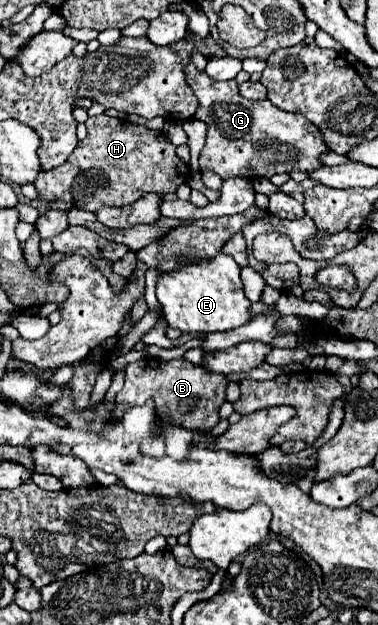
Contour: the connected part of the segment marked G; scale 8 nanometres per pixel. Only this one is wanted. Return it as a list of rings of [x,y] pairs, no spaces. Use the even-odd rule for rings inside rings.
[[[188,63],[186,77],[198,97],[196,119],[208,125],[206,145],[200,157],[200,171],[218,173],[224,181],[230,177],[242,177],[256,181],[260,177],[270,179],[278,173],[292,171],[316,171],[322,167],[320,157],[330,153],[322,141],[320,129],[308,123],[304,115],[288,113],[278,109],[272,101],[252,101],[238,93],[238,83],[232,79],[230,85],[214,83],[206,73],[200,73],[194,63]]]

